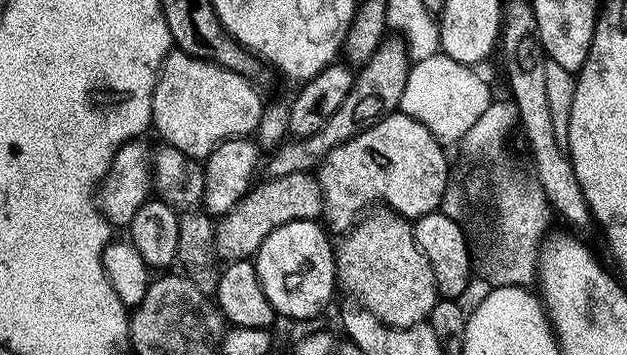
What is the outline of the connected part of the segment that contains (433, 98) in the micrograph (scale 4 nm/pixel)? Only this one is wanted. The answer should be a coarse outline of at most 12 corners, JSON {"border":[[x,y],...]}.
{"border":[[445,52],[414,62],[398,112],[443,147],[458,144],[493,94]]}

